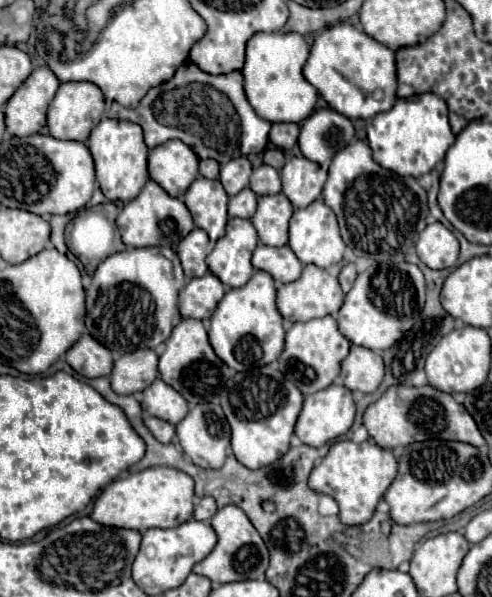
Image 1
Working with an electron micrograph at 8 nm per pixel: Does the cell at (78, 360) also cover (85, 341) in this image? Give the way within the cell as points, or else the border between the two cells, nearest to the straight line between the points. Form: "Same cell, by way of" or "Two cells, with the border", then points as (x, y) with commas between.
Same cell, by way of (77, 351)

